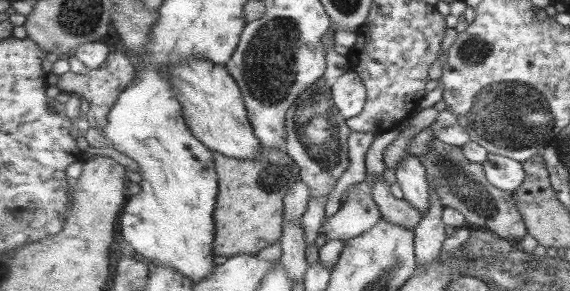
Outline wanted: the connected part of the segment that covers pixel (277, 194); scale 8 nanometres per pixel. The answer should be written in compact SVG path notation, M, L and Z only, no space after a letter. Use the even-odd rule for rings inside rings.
M264 148L253 159L232 158L213 151L219 174L219 199L215 210L216 256L230 258L237 254L256 255L262 248L283 237L285 200L292 184L301 176L301 166L286 149Z

